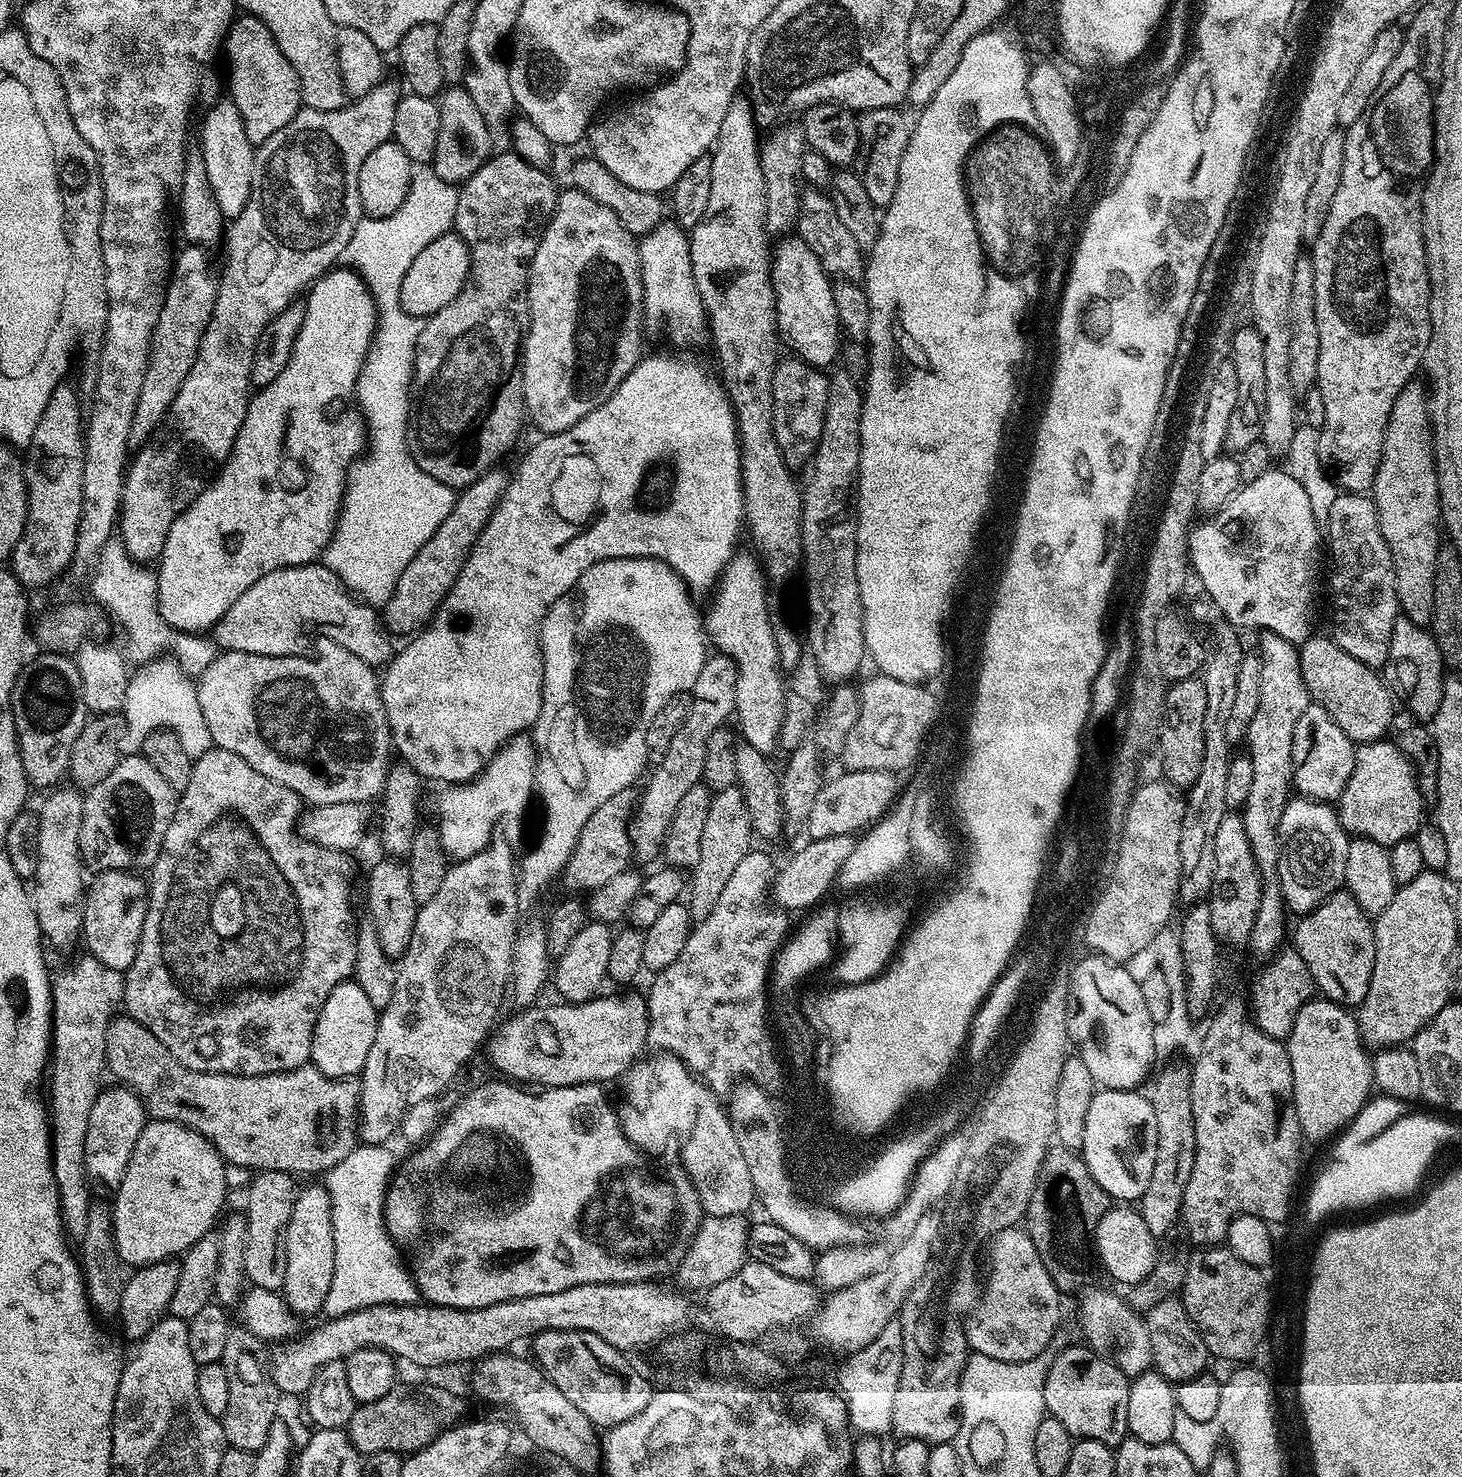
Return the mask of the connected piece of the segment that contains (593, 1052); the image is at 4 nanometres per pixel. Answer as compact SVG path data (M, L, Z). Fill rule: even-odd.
M603 996L581 1004L555 1002L549 1008L528 1006L517 1016L512 1016L504 1025L501 1023L486 1041L488 1060L501 1072L501 1077L524 1086L565 1088L579 1084L607 1085L607 1080L623 1077L628 1068L636 1063L640 1050L648 1037L648 1001L640 996Z

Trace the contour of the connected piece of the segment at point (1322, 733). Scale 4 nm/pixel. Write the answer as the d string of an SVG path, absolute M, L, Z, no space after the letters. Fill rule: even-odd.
M1309 703L1308 709L1298 718L1298 726L1294 730L1294 788L1301 796L1311 796L1314 800L1325 802L1339 801L1342 790L1346 790L1346 782L1350 782L1350 774L1356 769L1357 745L1353 743L1335 722L1334 718L1320 704Z

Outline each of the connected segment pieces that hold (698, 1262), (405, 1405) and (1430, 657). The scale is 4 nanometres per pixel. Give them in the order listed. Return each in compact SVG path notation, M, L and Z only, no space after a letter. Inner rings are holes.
M705 1215L682 1262L674 1269L674 1280L681 1284L677 1285L689 1293L700 1291L703 1293L709 1288L718 1286L718 1282L726 1282L726 1278L734 1278L734 1274L738 1274L738 1270L750 1256L750 1224L746 1221L744 1216Z
M400 1382L378 1402L357 1405L346 1429L351 1444L362 1456L382 1452L411 1454L425 1448L434 1437L444 1431L436 1410L443 1387L440 1384L414 1386Z
M1403 614L1397 618L1394 622L1394 634L1390 636L1386 672L1396 679L1395 691L1404 695L1404 700L1408 703L1407 711L1417 720L1428 722L1434 714L1438 714L1438 706L1442 706L1446 665L1436 637L1425 625Z

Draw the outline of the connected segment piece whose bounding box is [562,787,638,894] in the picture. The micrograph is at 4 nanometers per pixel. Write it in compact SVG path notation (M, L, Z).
M635 787L618 790L614 798L606 798L594 814L590 814L590 822L582 826L582 834L578 834L578 842L570 854L562 873L562 881L572 894L591 894L598 886L606 886L610 878L629 871L634 858L628 826L632 822L632 814L636 811L638 792Z

